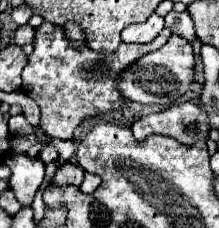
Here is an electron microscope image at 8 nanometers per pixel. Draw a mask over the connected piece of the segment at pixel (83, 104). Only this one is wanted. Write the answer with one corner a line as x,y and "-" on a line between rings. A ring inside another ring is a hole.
41,24
35,34
33,54
23,68
23,92
31,96
41,108
41,124
39,128
53,138
69,140
73,130
81,124
85,116
107,114
119,108
119,88
115,84
115,76
133,64
139,56
161,48
171,36
171,30
165,28
153,42
149,44
121,44
111,58
103,58
97,52
83,46
79,52
71,46
71,42
63,36
63,28
55,24

